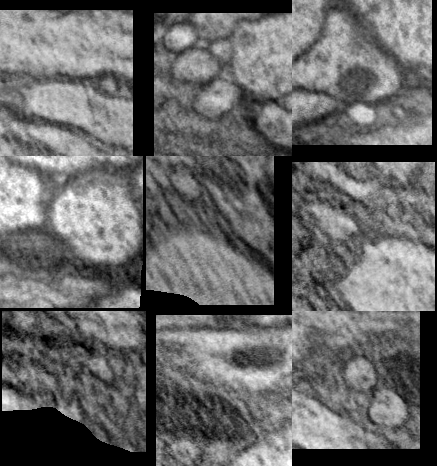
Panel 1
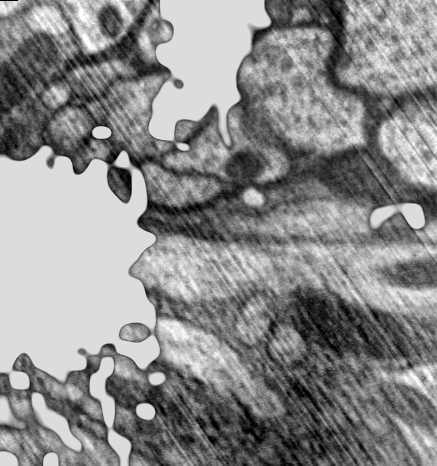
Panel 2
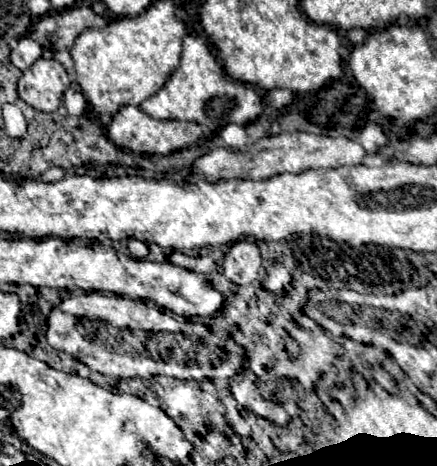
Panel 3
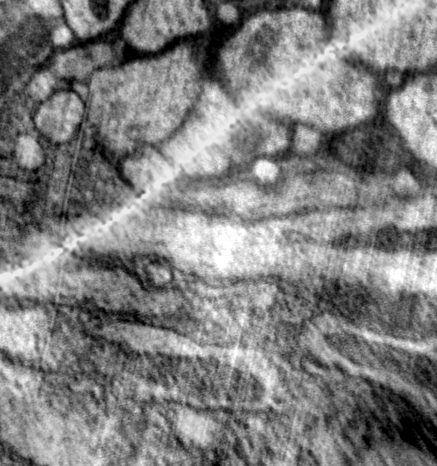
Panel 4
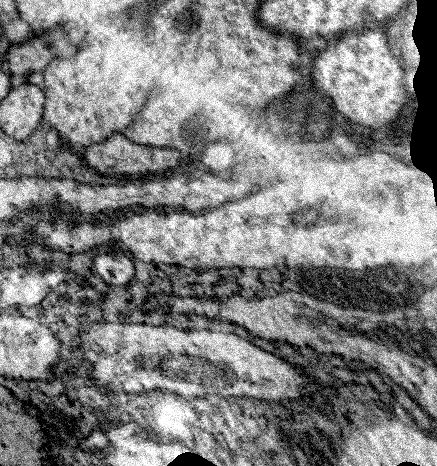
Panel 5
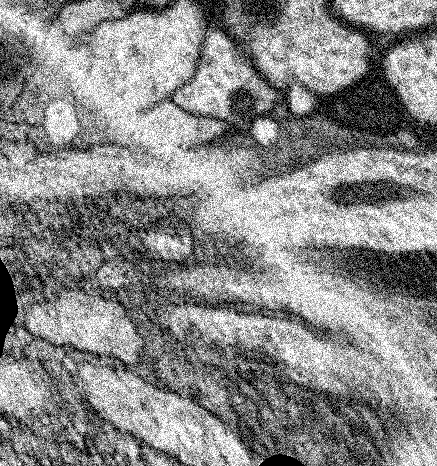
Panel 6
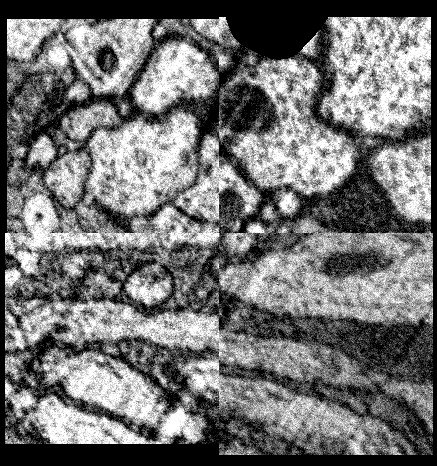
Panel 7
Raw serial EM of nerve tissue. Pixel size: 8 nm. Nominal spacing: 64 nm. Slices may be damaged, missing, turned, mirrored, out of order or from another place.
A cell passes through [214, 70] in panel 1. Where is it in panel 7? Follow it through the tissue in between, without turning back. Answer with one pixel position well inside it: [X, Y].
[65, 178]

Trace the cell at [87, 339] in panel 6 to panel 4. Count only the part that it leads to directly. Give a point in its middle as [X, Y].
[30, 333]

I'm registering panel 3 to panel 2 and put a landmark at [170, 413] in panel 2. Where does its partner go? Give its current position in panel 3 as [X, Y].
[167, 357]

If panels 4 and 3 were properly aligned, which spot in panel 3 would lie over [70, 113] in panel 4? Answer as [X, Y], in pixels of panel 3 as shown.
[52, 81]

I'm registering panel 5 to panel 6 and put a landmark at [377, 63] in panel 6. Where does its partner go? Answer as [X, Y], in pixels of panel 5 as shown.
[307, 70]

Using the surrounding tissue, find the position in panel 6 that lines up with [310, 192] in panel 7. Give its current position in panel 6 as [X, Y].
[321, 92]

